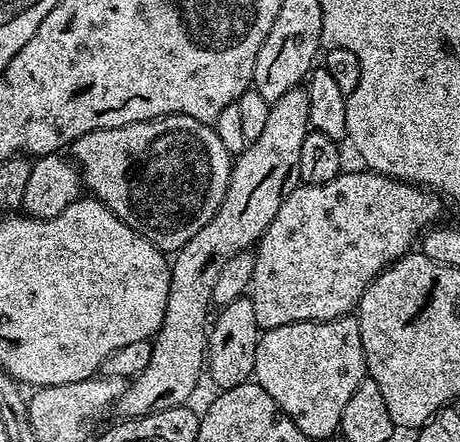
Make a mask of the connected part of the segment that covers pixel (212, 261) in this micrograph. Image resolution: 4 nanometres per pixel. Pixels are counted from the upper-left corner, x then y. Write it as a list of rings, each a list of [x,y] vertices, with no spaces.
[[[302,87],[293,89],[288,91],[288,95],[282,95],[271,104],[264,131],[255,141],[247,144],[244,152],[233,158],[230,182],[216,215],[212,215],[212,219],[208,219],[208,223],[204,223],[204,227],[200,227],[200,231],[196,231],[196,235],[192,235],[192,239],[188,239],[188,243],[184,243],[184,247],[173,254],[168,303],[162,326],[153,338],[152,359],[148,359],[148,367],[144,367],[144,371],[140,371],[140,375],[133,378],[124,392],[118,396],[116,410],[118,409],[119,418],[147,417],[189,402],[188,399],[193,395],[198,380],[202,375],[204,377],[204,366],[207,364],[206,316],[209,315],[210,309],[212,310],[212,287],[216,287],[216,279],[224,268],[224,263],[228,263],[228,259],[234,258],[235,255],[247,252],[257,242],[268,227],[268,223],[272,223],[276,211],[280,211],[280,203],[286,198],[287,192],[299,184],[300,147],[304,147],[304,139],[311,129],[306,89]]]

